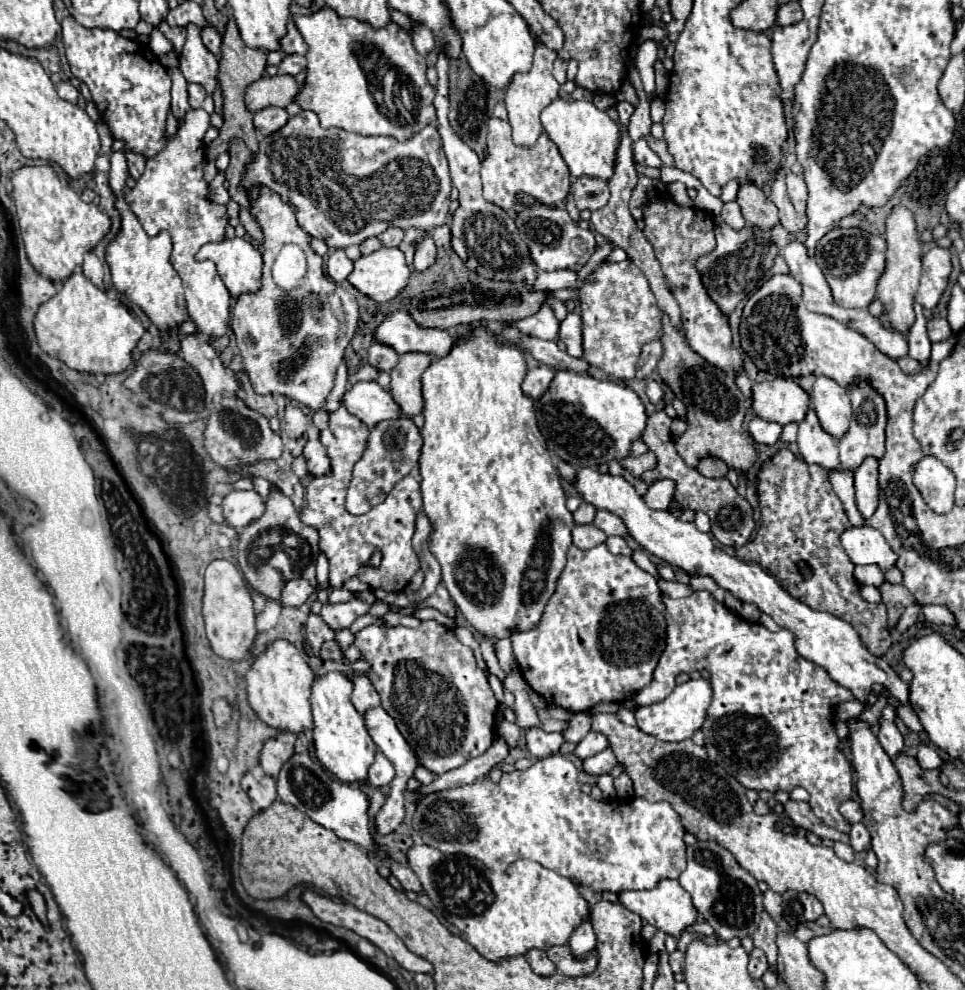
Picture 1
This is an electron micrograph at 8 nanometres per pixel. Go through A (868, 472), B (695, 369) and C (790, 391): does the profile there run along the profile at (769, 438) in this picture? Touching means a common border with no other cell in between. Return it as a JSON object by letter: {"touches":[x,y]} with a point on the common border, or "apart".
{"A":"apart","B":{"touches":[749,436]},"C":{"touches":[770,420]}}

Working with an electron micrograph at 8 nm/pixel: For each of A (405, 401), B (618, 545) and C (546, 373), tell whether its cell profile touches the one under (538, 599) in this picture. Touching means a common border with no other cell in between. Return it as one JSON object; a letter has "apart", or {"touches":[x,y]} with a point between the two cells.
{"A":{"touches":[421,385]},"B":"apart","C":{"touches":[523,390]}}

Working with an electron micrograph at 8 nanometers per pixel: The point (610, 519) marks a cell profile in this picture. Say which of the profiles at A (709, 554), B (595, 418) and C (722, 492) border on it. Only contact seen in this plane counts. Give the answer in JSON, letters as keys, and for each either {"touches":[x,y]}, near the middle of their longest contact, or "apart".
{"A":{"touches":[616,515]},"B":"apart","C":"apart"}

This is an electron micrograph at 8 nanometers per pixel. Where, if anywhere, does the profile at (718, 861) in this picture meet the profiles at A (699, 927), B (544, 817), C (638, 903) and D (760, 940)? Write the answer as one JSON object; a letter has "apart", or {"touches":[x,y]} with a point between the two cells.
{"A":{"touches":[711,927]},"B":{"touches":[685,862]},"C":{"touches":[689,895]},"D":{"touches":[758,924]}}

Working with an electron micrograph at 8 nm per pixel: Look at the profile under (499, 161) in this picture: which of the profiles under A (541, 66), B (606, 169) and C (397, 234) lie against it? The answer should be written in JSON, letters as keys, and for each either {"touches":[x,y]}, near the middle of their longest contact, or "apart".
{"A":{"touches":[516,143]},"B":{"touches":[559,153]},"C":"apart"}

